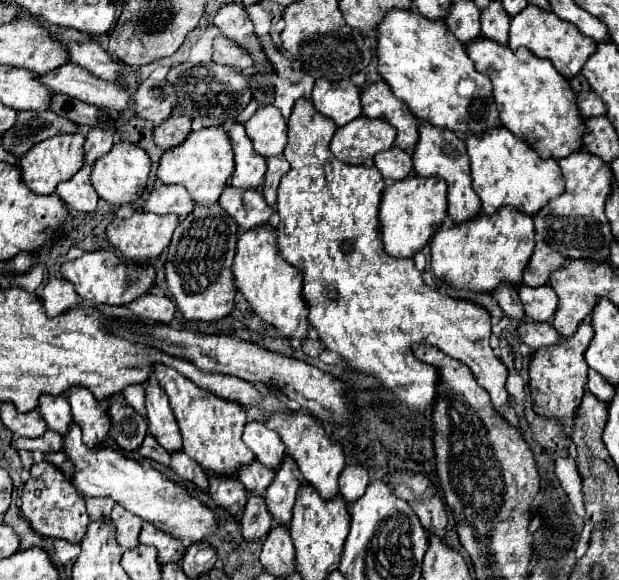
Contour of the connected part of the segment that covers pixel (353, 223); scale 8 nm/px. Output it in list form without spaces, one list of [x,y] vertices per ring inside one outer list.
[[[310,98],[306,100],[298,100],[292,108],[292,114],[288,118],[288,142],[284,146],[284,158],[290,162],[290,170],[284,174],[284,178],[280,180],[280,188],[278,188],[278,202],[276,202],[276,212],[280,214],[280,224],[278,224],[278,250],[280,250],[280,256],[292,264],[294,268],[298,268],[302,274],[304,274],[304,300],[308,304],[308,320],[310,320],[310,326],[318,332],[320,340],[324,342],[324,346],[332,352],[338,352],[350,368],[356,368],[364,374],[372,374],[376,376],[386,388],[390,388],[394,394],[398,394],[400,402],[406,404],[412,412],[422,412],[432,408],[432,402],[436,398],[436,384],[438,384],[438,372],[434,366],[430,364],[422,364],[414,358],[412,354],[412,344],[432,344],[436,346],[440,352],[460,360],[462,364],[466,364],[468,368],[474,368],[474,376],[478,380],[478,384],[482,384],[482,388],[490,394],[492,398],[492,404],[496,406],[498,412],[504,410],[504,404],[508,402],[508,392],[506,392],[506,378],[508,378],[508,370],[506,366],[500,362],[500,358],[496,358],[492,346],[490,346],[490,316],[484,314],[484,310],[480,310],[480,306],[472,306],[472,302],[466,302],[466,300],[454,300],[454,298],[448,298],[444,294],[440,294],[438,290],[432,290],[424,278],[422,278],[422,272],[414,266],[414,260],[408,260],[408,258],[392,258],[384,252],[384,244],[382,244],[382,228],[380,228],[380,222],[378,222],[378,208],[380,208],[380,198],[382,198],[382,192],[384,192],[384,178],[382,174],[372,166],[372,168],[366,168],[366,166],[350,166],[350,164],[344,164],[340,162],[328,148],[328,138],[334,136],[336,132],[336,124],[330,120],[330,118],[324,118],[320,114],[316,114]]]

